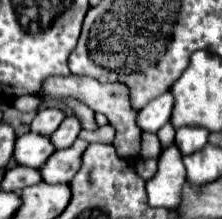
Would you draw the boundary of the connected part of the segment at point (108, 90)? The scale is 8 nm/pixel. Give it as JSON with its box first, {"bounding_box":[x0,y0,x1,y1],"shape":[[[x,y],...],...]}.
{"bounding_box":[45,76,137,116],"shape":[[[67,76],[67,78],[47,78],[45,92],[51,96],[75,96],[83,100],[95,112],[105,116],[135,116],[137,112],[131,108],[129,92],[123,84],[101,84],[87,76]]]}

